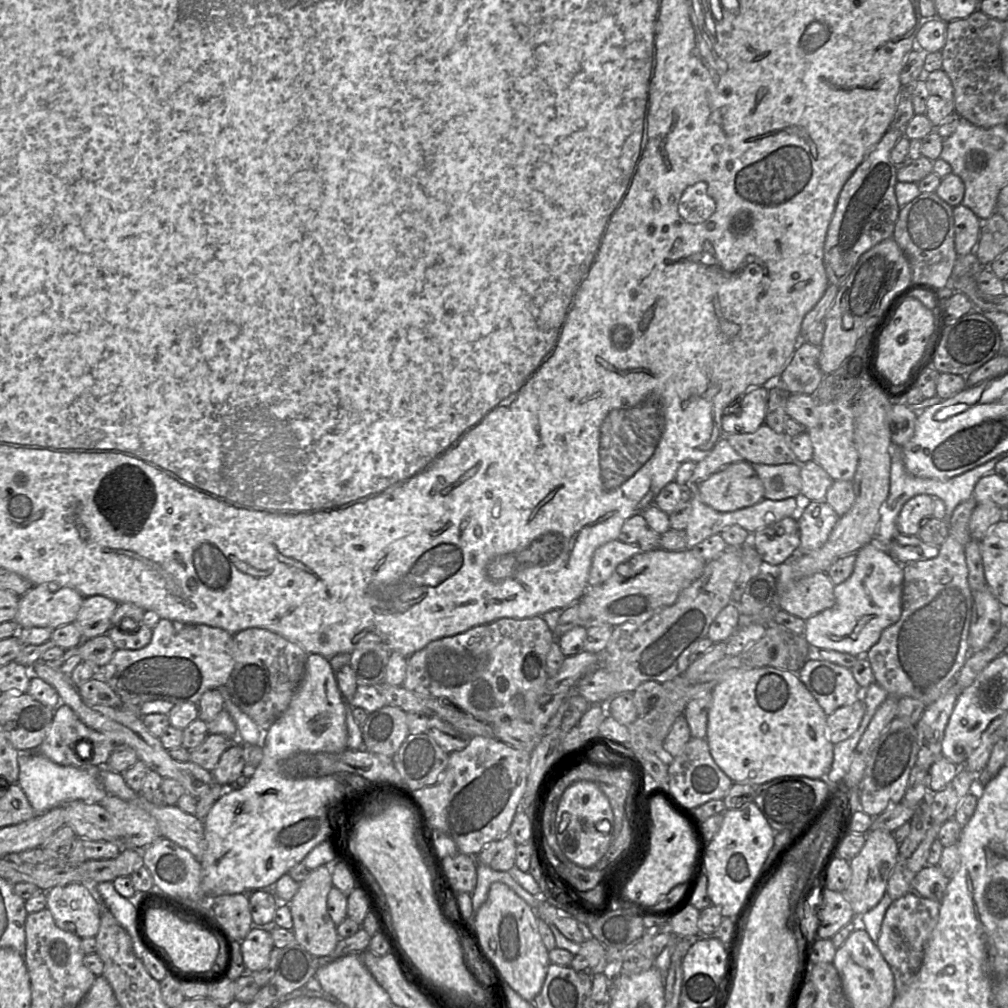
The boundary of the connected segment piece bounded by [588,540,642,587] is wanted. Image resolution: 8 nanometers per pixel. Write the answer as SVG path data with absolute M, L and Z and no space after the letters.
M619 540L610 541L598 547L593 554L588 577L588 586L594 587L606 582L618 565L628 561L642 550L637 544Z

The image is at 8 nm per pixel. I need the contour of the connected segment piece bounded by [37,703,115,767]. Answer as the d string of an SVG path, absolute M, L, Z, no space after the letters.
M60 703L54 709L50 729L37 752L56 764L74 767L106 767L114 749L113 741L98 731L87 727L66 704Z

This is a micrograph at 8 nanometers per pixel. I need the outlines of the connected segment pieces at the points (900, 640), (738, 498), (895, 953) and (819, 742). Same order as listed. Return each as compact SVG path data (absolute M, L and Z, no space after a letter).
M952 533L946 538L939 549L939 554L935 558L908 562L903 565L904 580L902 591L902 615L900 619L887 627L881 634L879 641L871 647L867 653L867 659L871 663L876 682L881 685L889 695L898 698L912 697L922 701L926 706L935 702L955 681L956 675L964 666L971 649L968 642L969 629L973 614L973 591L968 583L968 567L966 563L965 547L958 542Z
M743 461L712 474L699 487L700 500L718 512L733 512L764 499L764 485L751 463Z
M912 891L893 900L887 909L877 941L877 948L892 971L895 993L898 994L905 990L919 972L924 949L936 926L939 911L940 902L921 897Z
M774 667L740 668L712 690L706 740L715 763L734 783L761 785L782 776L826 778L834 747L828 738L827 717L797 673Z

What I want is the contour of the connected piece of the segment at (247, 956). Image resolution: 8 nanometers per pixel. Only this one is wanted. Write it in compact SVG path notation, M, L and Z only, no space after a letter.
M253 926L240 942L240 949L247 972L255 972L268 965L274 943L269 929Z

